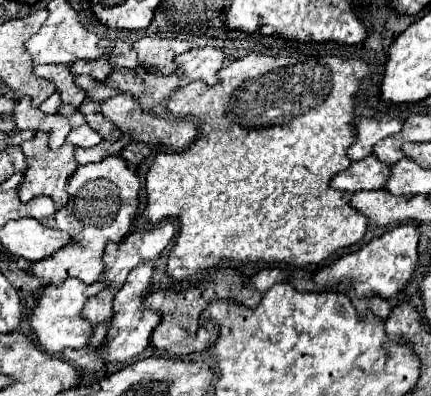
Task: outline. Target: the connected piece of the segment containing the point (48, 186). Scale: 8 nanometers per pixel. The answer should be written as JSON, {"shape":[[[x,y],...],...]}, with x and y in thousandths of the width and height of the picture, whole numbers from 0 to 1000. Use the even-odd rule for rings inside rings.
{"shape":[[[81,336],[77,351],[49,361],[49,376],[58,381],[58,396],[67,402],[67,422],[53,437],[58,457],[53,457],[49,477],[44,477],[44,503],[53,513],[63,513],[67,503],[77,503],[86,492],[109,492],[109,497],[118,497],[128,508],[128,518],[137,528],[137,523],[146,523],[155,513],[151,467],[155,467],[160,447],[169,442],[169,432],[179,427],[179,402],[174,402],[174,376],[179,371],[151,361],[137,376],[114,376],[109,351],[114,351],[114,336]]]}

